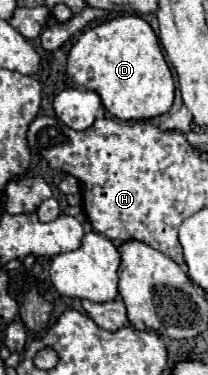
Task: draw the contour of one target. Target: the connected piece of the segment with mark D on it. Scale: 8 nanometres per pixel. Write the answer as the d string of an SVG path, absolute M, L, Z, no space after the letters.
M118 16L118 18L102 22L100 26L86 30L68 54L66 72L78 86L84 86L86 90L96 92L102 98L104 108L118 120L140 120L140 118L150 120L150 118L166 114L174 102L172 72L164 60L164 54L160 50L154 30L140 16Z

